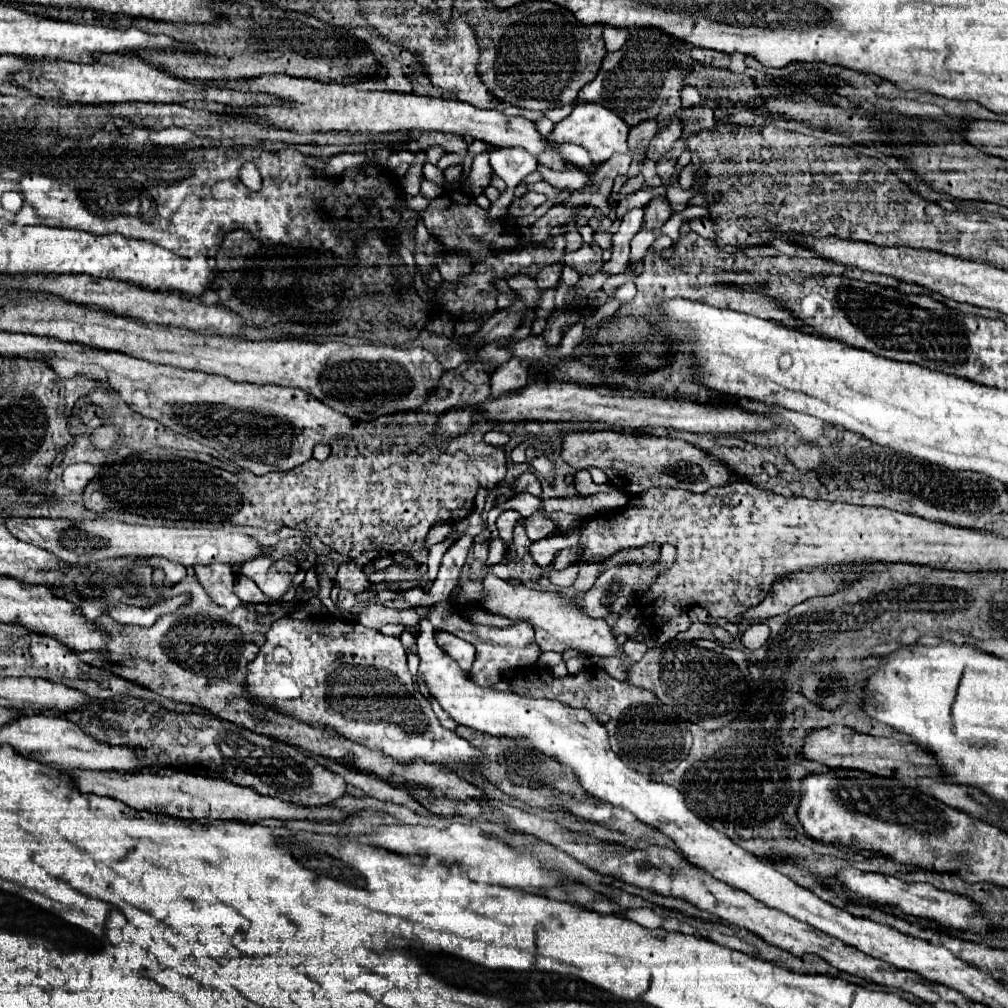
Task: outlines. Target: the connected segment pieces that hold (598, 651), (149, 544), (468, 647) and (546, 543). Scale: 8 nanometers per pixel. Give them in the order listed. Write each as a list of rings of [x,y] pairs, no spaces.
[[[492,572],[484,578],[484,588],[488,592],[488,598],[480,600],[480,604],[486,610],[490,610],[492,614],[530,622],[536,632],[536,642],[542,650],[564,652],[568,648],[576,648],[576,650],[588,652],[590,656],[618,656],[624,660],[624,654],[618,650],[616,640],[612,636],[612,628],[604,620],[594,620],[594,618],[586,616],[586,612],[572,608],[572,604],[568,602],[568,596],[530,590],[522,584],[514,586],[514,584],[508,584],[506,580],[500,580]]]
[[[6,518],[6,528],[18,540],[30,542],[66,564],[98,562],[100,558],[114,556],[160,556],[182,566],[210,564],[214,560],[228,564],[242,564],[244,560],[258,558],[262,546],[244,534],[226,530],[204,528],[168,528],[168,526],[140,526],[118,520],[50,520],[50,518]]]
[[[442,630],[436,632],[436,644],[438,644],[450,658],[454,658],[454,660],[458,662],[462,674],[468,676],[468,672],[470,672],[470,668],[472,668],[472,662],[474,662],[474,656],[476,656],[472,644],[466,642],[466,640],[460,640],[458,636],[452,636],[450,632],[442,632]]]
[[[558,534],[558,536],[550,536],[550,538],[544,538],[544,540],[538,540],[538,542],[532,542],[530,544],[530,556],[534,558],[534,562],[538,566],[550,566],[550,562],[554,560],[554,556],[568,548],[568,546],[576,546],[578,542],[578,536],[576,534]]]

